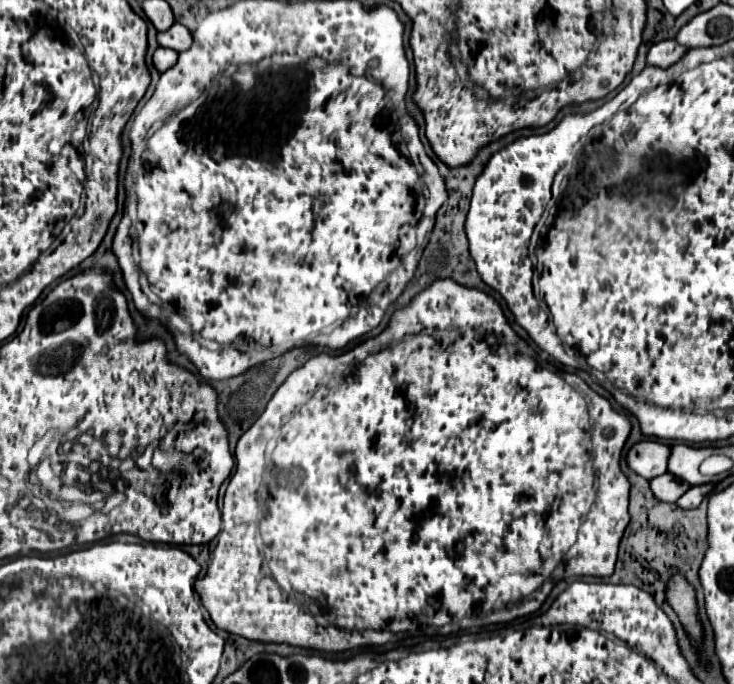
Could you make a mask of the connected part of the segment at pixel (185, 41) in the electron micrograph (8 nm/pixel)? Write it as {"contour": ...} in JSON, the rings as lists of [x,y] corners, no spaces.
{"contour":[[[175,23],[169,31],[159,33],[157,41],[159,41],[161,47],[169,47],[169,49],[175,49],[175,51],[181,53],[181,51],[187,51],[191,47],[193,35],[191,35],[191,31],[185,25]]]}

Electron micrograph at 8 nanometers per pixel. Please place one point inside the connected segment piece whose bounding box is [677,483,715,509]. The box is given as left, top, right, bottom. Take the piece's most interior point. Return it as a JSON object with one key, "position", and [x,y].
{"position":[693,497]}

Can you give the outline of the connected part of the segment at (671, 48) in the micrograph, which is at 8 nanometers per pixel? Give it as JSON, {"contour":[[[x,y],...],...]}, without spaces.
{"contour":[[[675,39],[661,41],[649,49],[649,65],[657,65],[657,67],[665,69],[665,67],[671,67],[673,63],[677,63],[685,53],[687,53],[687,47],[677,43]]]}

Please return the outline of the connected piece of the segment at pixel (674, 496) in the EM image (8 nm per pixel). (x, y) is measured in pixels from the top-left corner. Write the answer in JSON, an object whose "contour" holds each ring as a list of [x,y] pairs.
{"contour":[[[665,473],[661,477],[655,477],[651,481],[651,491],[657,495],[657,499],[663,499],[667,503],[675,503],[691,485],[685,481],[679,481],[675,475]]]}

